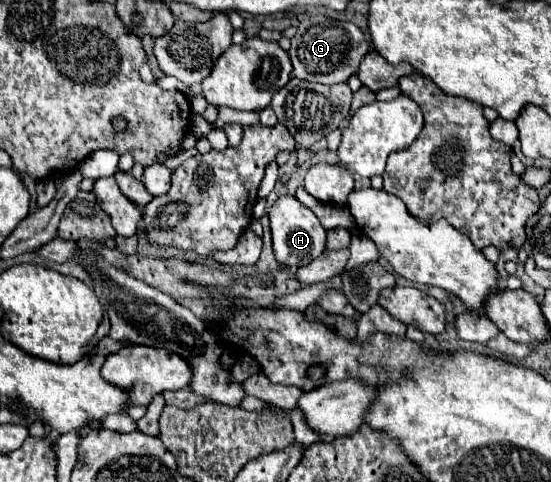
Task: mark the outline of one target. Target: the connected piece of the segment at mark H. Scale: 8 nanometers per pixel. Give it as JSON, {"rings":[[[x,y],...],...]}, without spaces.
{"rings":[[[279,196],[277,202],[269,208],[271,234],[273,234],[273,252],[279,264],[289,268],[299,268],[315,260],[325,250],[325,228],[319,218],[303,206],[295,196]]]}

